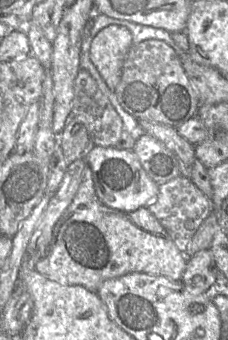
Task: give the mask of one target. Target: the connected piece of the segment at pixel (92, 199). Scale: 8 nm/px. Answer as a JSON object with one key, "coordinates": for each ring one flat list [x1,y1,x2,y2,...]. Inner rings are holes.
{"coordinates":[[86,166,79,189,65,212,54,226,52,239,46,255,35,265,35,271,62,285,82,286,97,292,103,282,129,273,146,273,181,281,188,260,179,251,157,218,147,207,133,212,111,209,98,199,92,170]]}

